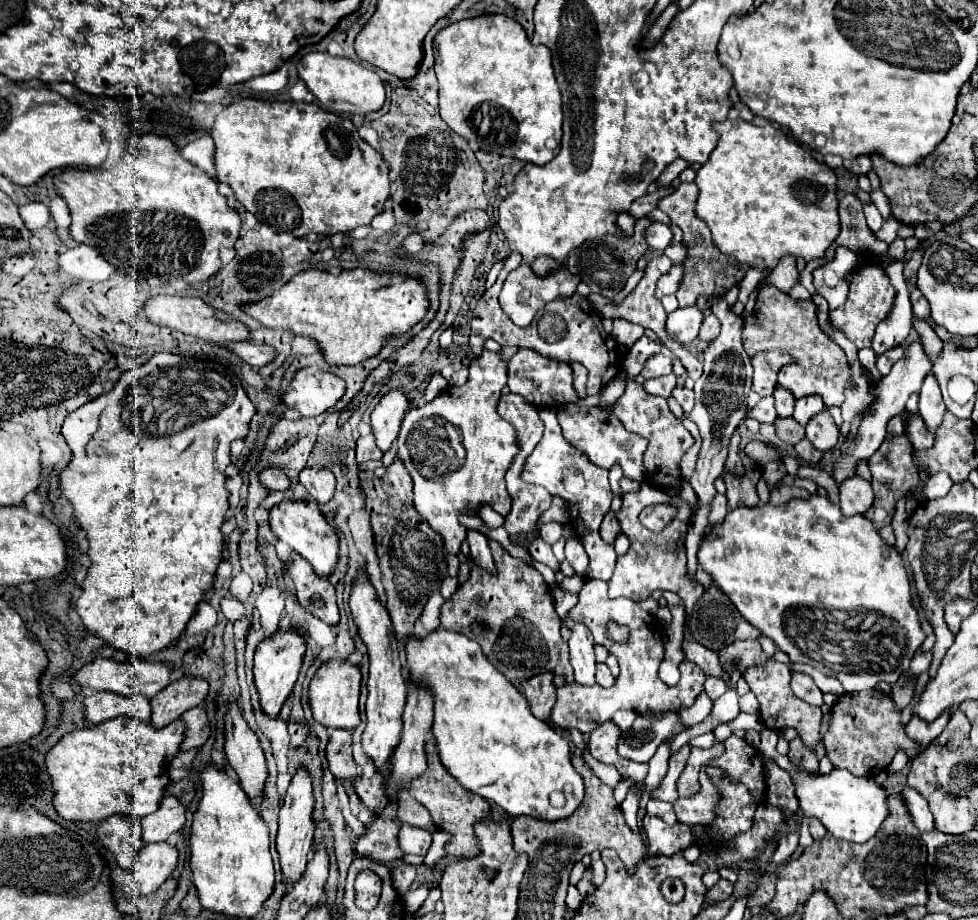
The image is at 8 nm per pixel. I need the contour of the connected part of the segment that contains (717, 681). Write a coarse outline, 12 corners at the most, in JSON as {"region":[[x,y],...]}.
{"region":[[708,677],[704,683],[706,695],[716,701],[726,693],[722,677]]}

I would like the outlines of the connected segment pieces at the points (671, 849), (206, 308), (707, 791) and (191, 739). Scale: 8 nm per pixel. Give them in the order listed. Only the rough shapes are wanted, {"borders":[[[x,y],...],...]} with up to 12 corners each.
{"borders":[[[644,815],[652,855],[674,855],[690,843],[700,845],[686,825],[662,823]],[[156,295],[150,323],[214,341],[250,339],[246,325],[198,297]],[[700,771],[698,795],[678,799],[680,823],[708,825],[718,809],[718,791]],[[204,707],[186,711],[182,751],[200,747],[210,735]]]}

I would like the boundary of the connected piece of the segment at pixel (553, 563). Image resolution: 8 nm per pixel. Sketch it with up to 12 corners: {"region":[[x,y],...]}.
{"region":[[541,537],[532,543],[530,555],[534,561],[560,571],[552,547]]}

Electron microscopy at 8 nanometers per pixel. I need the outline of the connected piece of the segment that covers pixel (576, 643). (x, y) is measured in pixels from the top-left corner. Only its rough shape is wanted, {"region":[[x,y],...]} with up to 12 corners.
{"region":[[574,623],[570,663],[574,677],[582,685],[594,685],[594,641],[590,629]]}

